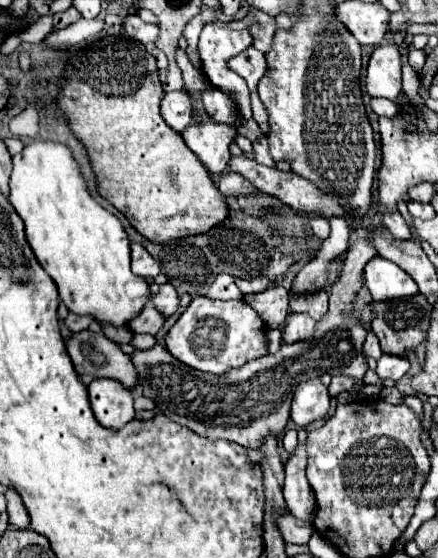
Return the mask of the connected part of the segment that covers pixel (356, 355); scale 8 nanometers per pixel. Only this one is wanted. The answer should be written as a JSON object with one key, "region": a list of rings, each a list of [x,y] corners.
{"region":[[[366,229],[358,235],[354,245],[348,247],[342,275],[330,289],[330,311],[322,321],[318,321],[312,341],[302,341],[294,345],[284,343],[278,353],[252,359],[238,369],[226,371],[224,375],[196,371],[184,365],[182,361],[174,359],[168,353],[168,349],[158,343],[146,351],[134,351],[130,359],[138,373],[138,387],[142,395],[150,397],[156,403],[156,407],[162,413],[166,413],[166,417],[190,427],[198,435],[212,439],[230,439],[242,447],[258,449],[258,441],[262,441],[266,433],[282,435],[290,419],[290,401],[298,383],[328,373],[352,377],[352,389],[360,389],[362,379],[368,371],[368,361],[362,355],[366,329],[362,327],[356,315],[350,315],[350,321],[346,321],[342,313],[354,311],[352,301],[356,291],[364,283],[364,267],[376,255],[378,251],[370,243]]]}

